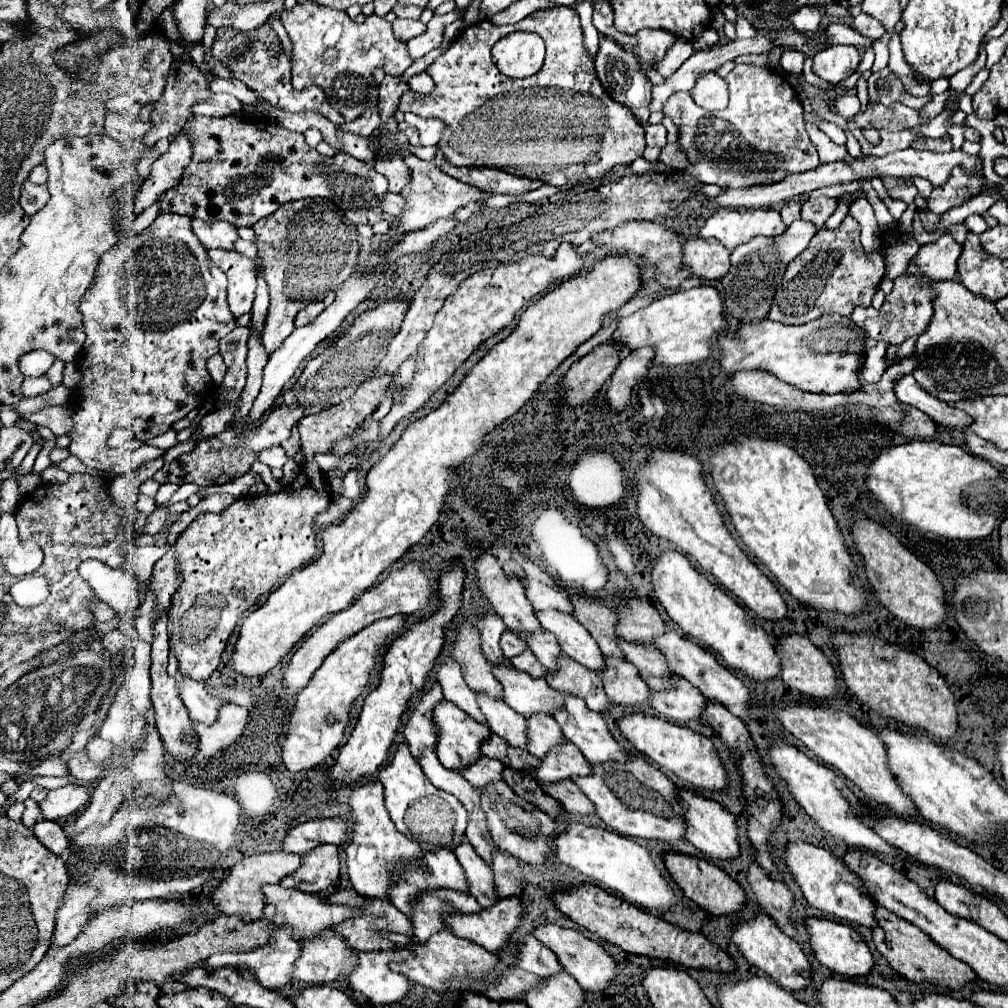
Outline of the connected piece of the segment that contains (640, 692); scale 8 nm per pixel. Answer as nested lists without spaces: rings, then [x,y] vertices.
[[[607,657],[603,685],[611,701],[623,705],[649,705],[649,685],[629,661]]]

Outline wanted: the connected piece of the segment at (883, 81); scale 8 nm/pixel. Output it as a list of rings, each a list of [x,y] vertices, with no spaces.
[[[889,67],[873,73],[867,79],[867,83],[869,83],[869,103],[895,105],[907,93],[899,77],[895,77],[895,73],[891,73]]]

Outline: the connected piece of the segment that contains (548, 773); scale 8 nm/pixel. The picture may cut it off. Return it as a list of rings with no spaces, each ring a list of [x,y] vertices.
[[[565,743],[563,747],[557,747],[551,753],[547,753],[547,757],[541,761],[541,767],[537,769],[537,781],[541,785],[551,785],[571,779],[575,775],[591,775],[591,773],[593,773],[591,765],[583,757],[583,753],[579,753],[575,745]]]

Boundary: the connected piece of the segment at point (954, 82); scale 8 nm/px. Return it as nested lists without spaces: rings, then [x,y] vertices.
[[[979,51],[979,57],[977,57],[977,61],[973,65],[961,69],[959,73],[955,73],[951,77],[951,91],[953,91],[953,95],[957,95],[959,91],[963,91],[983,67],[985,67],[985,51]]]

